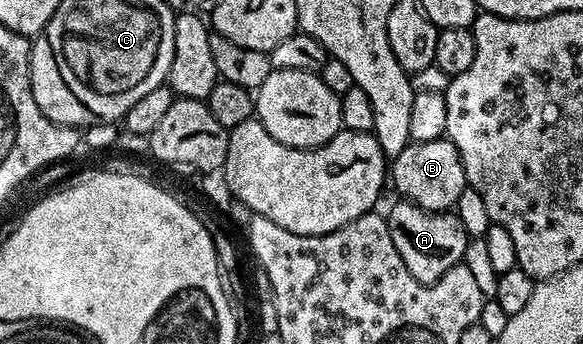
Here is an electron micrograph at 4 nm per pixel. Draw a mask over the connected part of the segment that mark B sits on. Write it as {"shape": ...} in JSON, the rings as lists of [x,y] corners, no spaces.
{"shape":[[[445,137],[432,141],[413,141],[392,159],[392,183],[403,200],[423,207],[425,211],[448,211],[457,208],[460,193],[468,186],[464,165],[456,145]]]}

